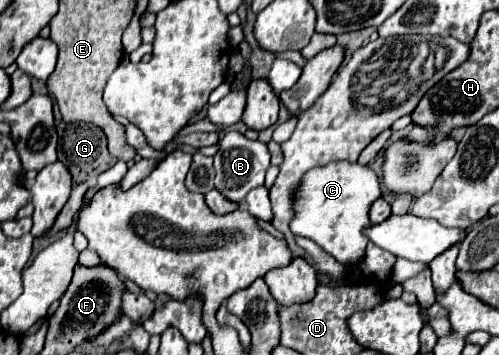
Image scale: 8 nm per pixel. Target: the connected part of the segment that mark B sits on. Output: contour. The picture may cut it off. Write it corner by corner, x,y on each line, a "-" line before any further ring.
227,131
223,135
223,139
219,141
219,153
215,155
215,171
217,171
215,189
225,199
241,203
251,189
263,185
269,165
271,165
271,155
269,155
269,149
265,143
249,141
247,137
243,137
237,131

